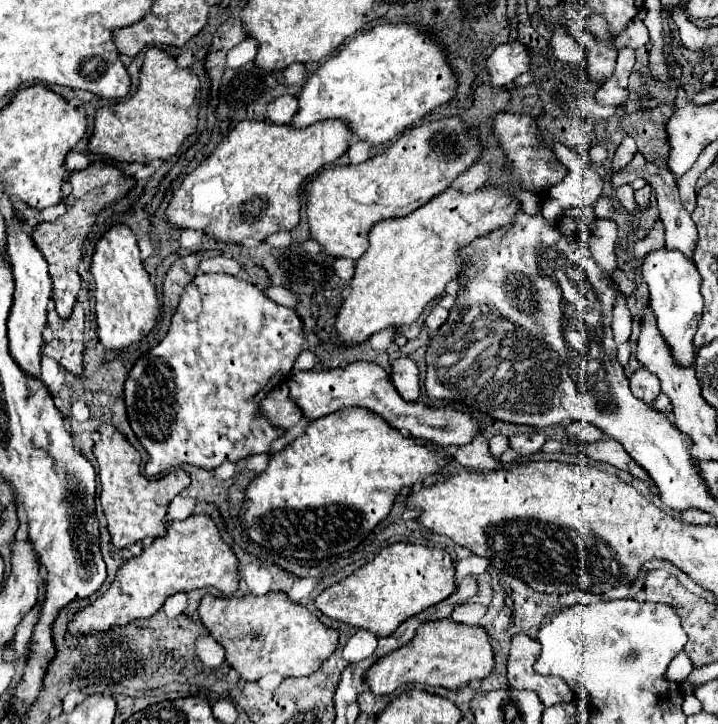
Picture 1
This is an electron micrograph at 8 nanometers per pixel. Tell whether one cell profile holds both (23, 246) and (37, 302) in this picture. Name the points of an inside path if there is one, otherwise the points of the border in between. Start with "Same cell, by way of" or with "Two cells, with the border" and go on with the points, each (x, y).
Same cell, by way of (45, 283)

